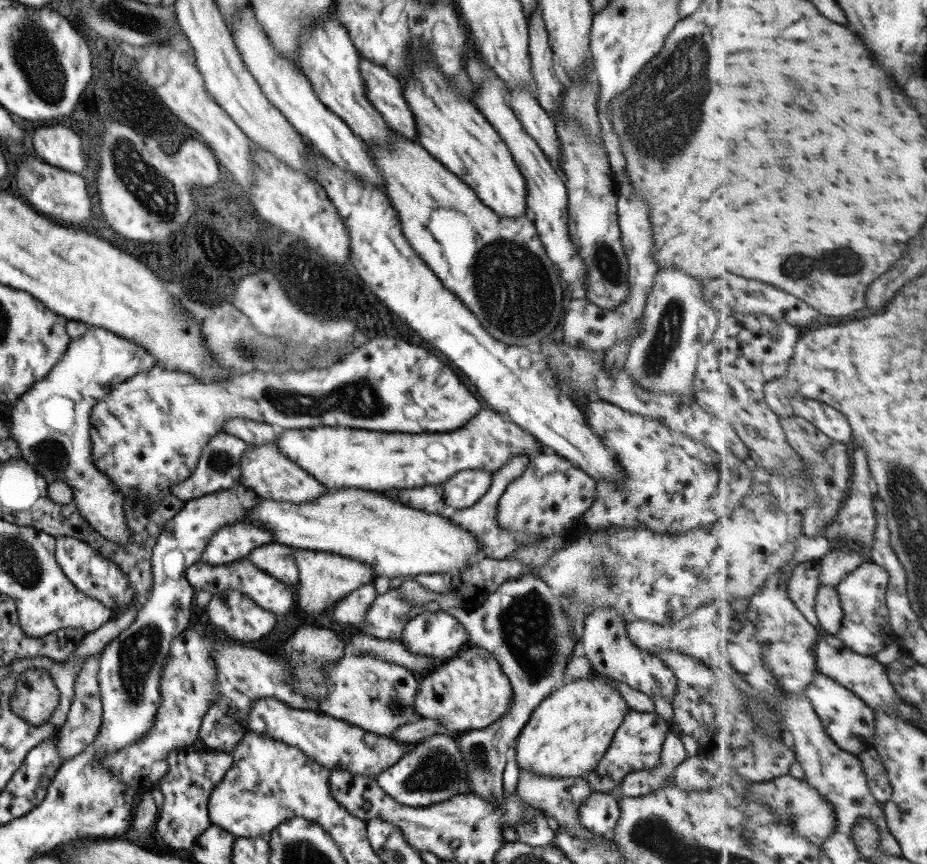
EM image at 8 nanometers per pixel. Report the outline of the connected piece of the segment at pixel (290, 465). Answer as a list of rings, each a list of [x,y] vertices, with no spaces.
[[[276,443],[251,445],[240,460],[240,470],[240,484],[264,499],[310,502],[326,492],[326,488],[321,483],[318,484],[311,474],[304,472],[299,465],[284,456]]]

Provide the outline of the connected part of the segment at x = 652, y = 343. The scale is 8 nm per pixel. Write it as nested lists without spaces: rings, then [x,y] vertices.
[[[659,267],[644,309],[642,332],[626,354],[624,371],[636,385],[648,391],[690,395],[696,360],[718,326],[714,307],[702,296],[705,282],[674,267]]]

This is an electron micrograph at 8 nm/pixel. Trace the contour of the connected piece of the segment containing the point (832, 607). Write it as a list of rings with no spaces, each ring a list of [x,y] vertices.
[[[821,585],[819,595],[816,596],[816,614],[828,634],[838,636],[843,630],[845,610],[842,608],[842,601],[839,587]]]

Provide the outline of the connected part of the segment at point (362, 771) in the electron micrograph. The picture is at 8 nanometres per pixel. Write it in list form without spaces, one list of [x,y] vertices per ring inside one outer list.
[[[276,698],[256,700],[252,704],[252,712],[248,713],[248,728],[260,735],[268,735],[274,740],[299,748],[308,757],[330,770],[346,769],[358,776],[375,777],[396,764],[411,748],[411,745],[365,731],[349,722],[311,710],[292,708]]]

